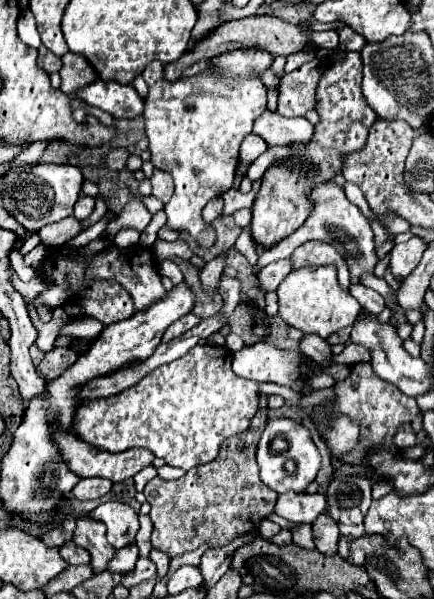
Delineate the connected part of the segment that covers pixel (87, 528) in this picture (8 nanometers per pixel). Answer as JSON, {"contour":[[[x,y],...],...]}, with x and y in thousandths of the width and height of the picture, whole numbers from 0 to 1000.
{"contour":[[[189,858],[175,865],[171,905],[207,922],[217,958],[235,955],[263,928],[263,915],[244,902],[244,878],[221,871],[207,858]]]}

